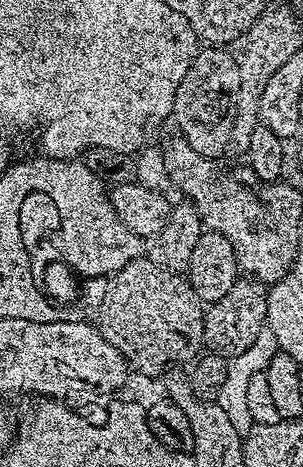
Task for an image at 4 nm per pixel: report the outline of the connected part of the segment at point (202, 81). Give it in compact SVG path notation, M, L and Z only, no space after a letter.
M223 47L200 48L175 92L173 121L179 124L178 132L201 155L212 159L219 159L233 141L235 104L241 87L236 54L227 51Z

